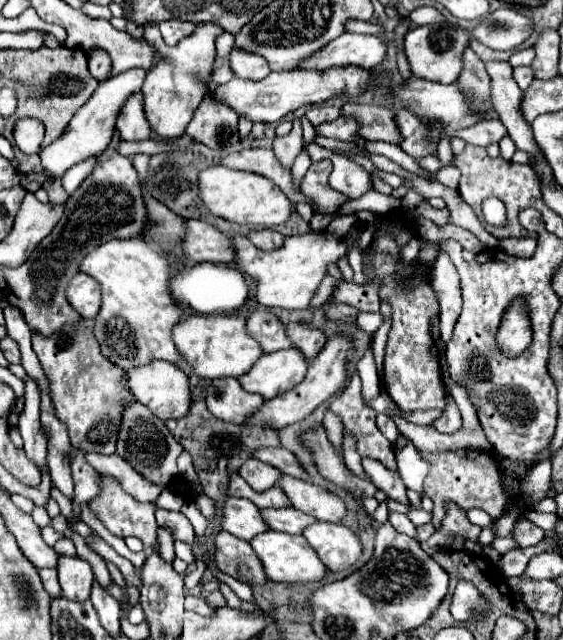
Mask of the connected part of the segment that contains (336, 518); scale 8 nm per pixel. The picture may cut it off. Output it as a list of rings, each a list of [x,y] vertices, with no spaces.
[[[283,475],[279,485],[295,509],[307,515],[313,515],[319,521],[341,523],[345,519],[347,507],[345,507],[345,501],[337,493],[327,491],[311,481],[295,479],[289,475]]]

